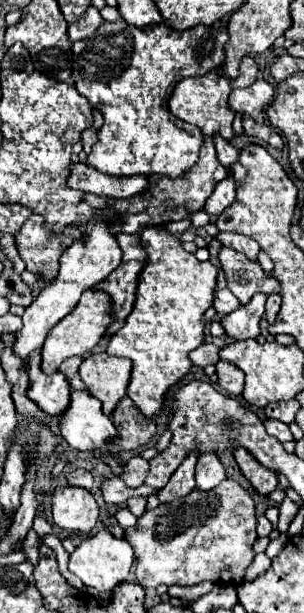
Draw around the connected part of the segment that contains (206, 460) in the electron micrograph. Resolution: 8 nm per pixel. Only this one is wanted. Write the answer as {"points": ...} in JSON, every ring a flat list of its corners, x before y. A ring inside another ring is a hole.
{"points":[[201,453,195,469,197,489,213,489,225,479,225,469,215,453]]}

